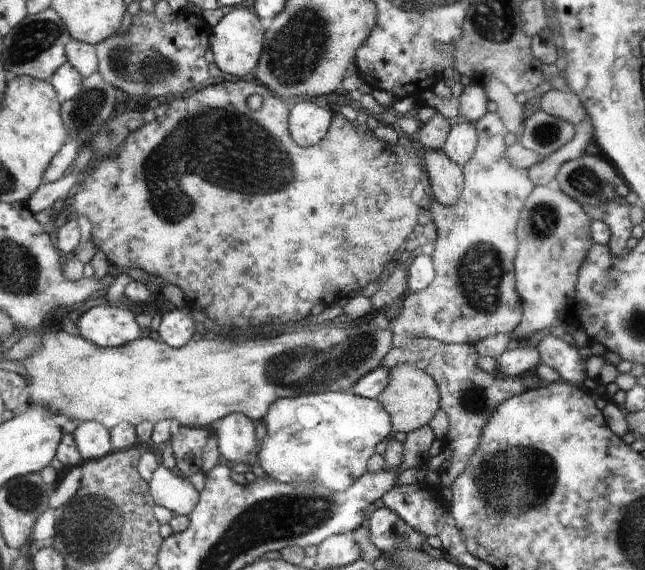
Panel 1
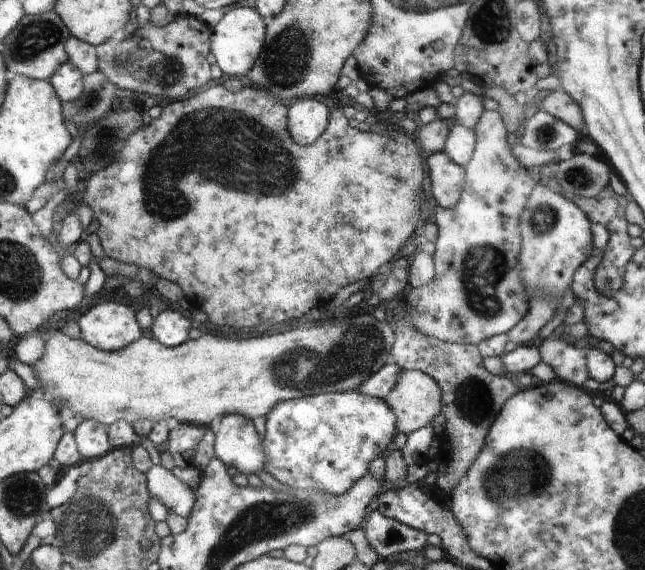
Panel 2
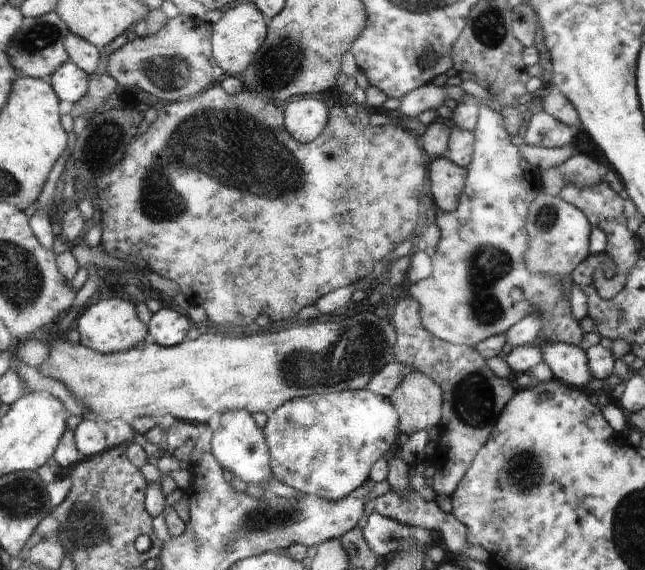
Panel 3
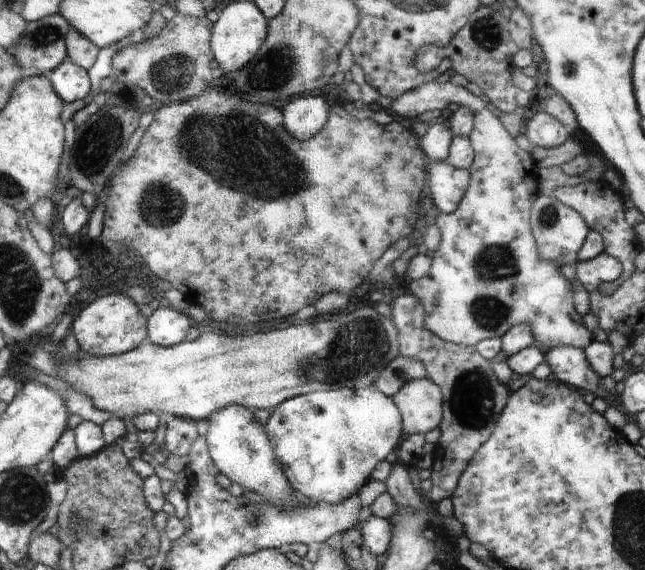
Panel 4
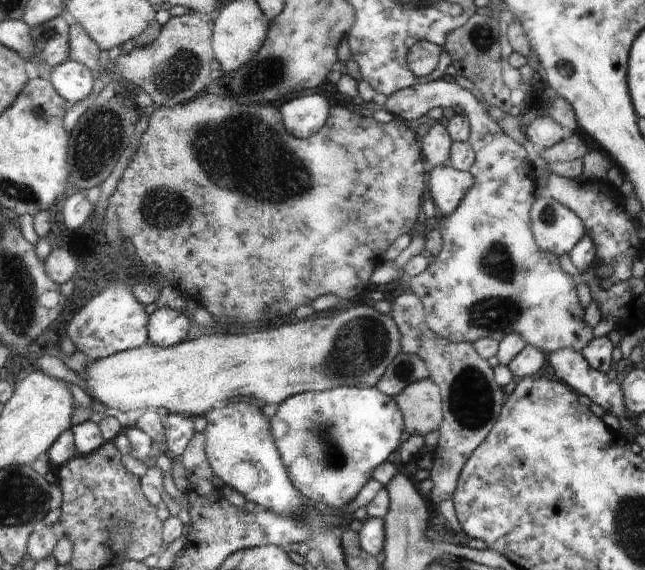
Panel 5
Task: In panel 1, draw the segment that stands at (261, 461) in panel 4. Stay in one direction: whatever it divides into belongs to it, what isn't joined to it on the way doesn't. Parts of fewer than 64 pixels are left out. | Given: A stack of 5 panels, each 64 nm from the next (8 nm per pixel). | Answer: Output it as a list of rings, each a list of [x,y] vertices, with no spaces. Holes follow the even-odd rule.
[[[230,413],[212,424],[211,431],[217,438],[222,460],[248,463],[249,467],[258,463],[260,447],[255,429],[254,421],[242,413]]]

